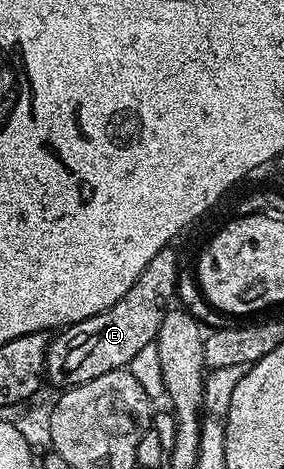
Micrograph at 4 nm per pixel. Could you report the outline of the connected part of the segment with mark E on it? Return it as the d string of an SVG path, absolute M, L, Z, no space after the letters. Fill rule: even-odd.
M173 246L160 249L156 257L148 261L132 289L128 289L116 305L61 328L49 340L44 375L49 382L51 379L55 388L75 387L84 381L92 381L92 377L104 377L109 371L129 368L132 357L136 357L144 345L155 342L161 322L171 306L170 298L178 287L178 255L174 250Z

